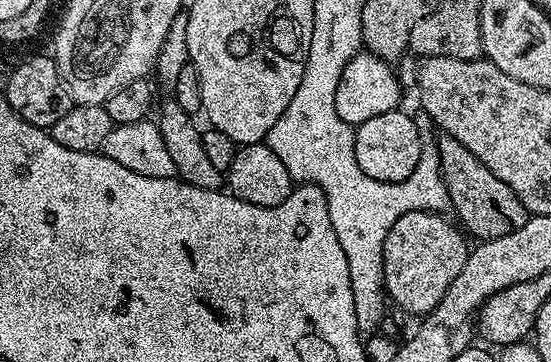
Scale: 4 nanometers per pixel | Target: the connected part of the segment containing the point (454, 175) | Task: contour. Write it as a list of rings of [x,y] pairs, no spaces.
[[[444,134],[439,139],[439,160],[443,180],[451,198],[450,210],[455,211],[454,218],[461,224],[462,230],[472,240],[482,241],[506,237],[516,229],[521,229],[521,225],[525,225],[529,218],[529,213],[525,205],[521,205],[517,193],[513,193],[513,189],[509,189],[509,185],[505,185],[501,177],[485,169],[485,165],[481,165],[481,161],[477,161],[477,157],[473,157],[473,153],[469,153],[469,149],[461,145],[461,141]]]

